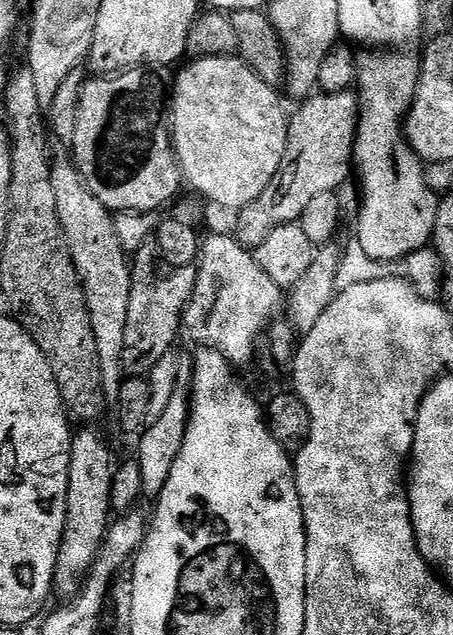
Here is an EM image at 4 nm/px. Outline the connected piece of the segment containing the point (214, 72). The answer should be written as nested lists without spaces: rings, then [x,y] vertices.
[[[238,55],[200,56],[190,62],[192,64],[184,63],[178,69],[179,77],[175,84],[173,80],[173,99],[169,104],[169,127],[175,157],[183,169],[184,181],[192,184],[204,201],[212,200],[223,208],[241,210],[253,202],[269,182],[273,182],[281,166],[281,158],[285,158],[289,112],[283,109],[283,100],[275,93],[278,91],[265,83]]]

